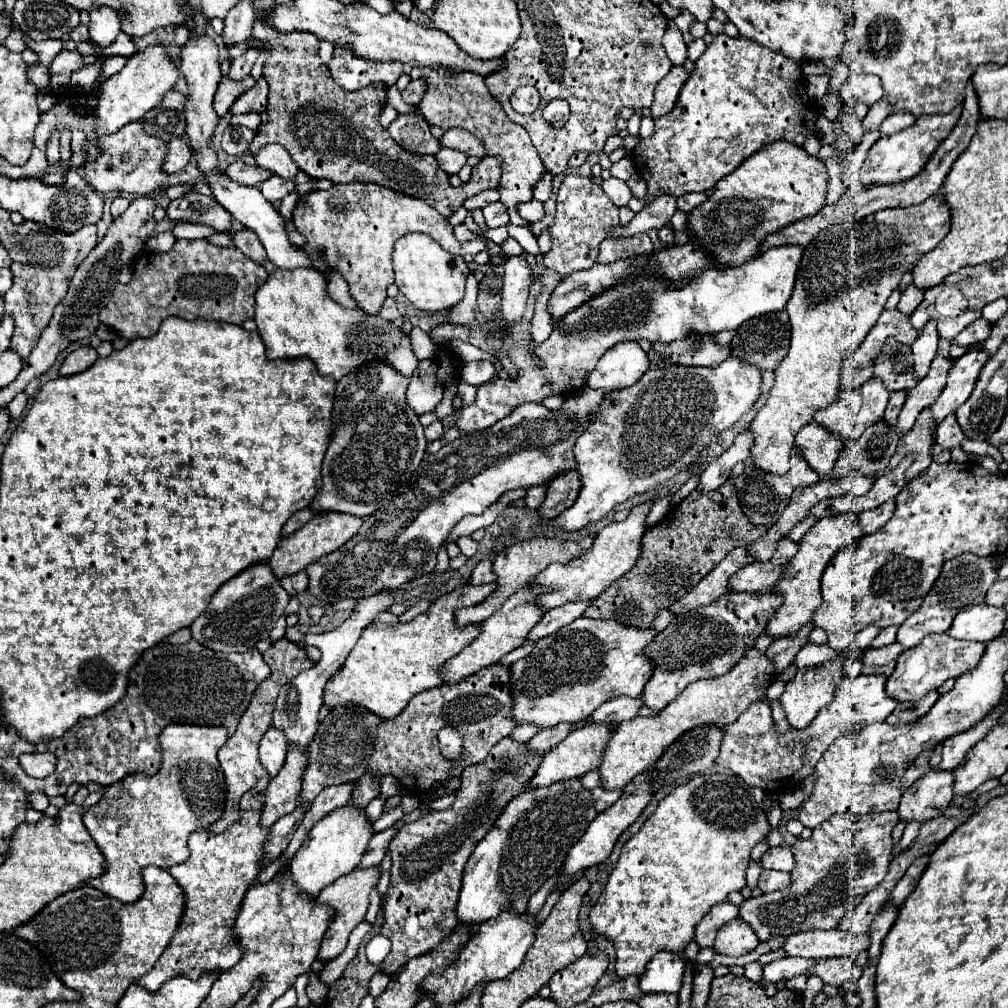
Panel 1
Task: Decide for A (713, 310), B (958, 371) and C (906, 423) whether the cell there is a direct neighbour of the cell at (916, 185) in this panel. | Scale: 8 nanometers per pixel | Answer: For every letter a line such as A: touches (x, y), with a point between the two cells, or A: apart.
A: touches (781, 245)
B: apart
C: apart

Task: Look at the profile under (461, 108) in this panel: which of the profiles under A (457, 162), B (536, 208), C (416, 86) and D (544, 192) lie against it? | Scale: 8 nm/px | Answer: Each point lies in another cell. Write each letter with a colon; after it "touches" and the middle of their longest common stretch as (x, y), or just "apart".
A: apart
B: touches (519, 213)
C: touches (424, 91)
D: touches (535, 184)

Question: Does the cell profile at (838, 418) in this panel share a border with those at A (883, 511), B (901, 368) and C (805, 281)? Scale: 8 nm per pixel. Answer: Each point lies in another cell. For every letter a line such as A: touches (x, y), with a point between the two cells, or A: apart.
A: apart
B: touches (883, 383)
C: touches (826, 405)

